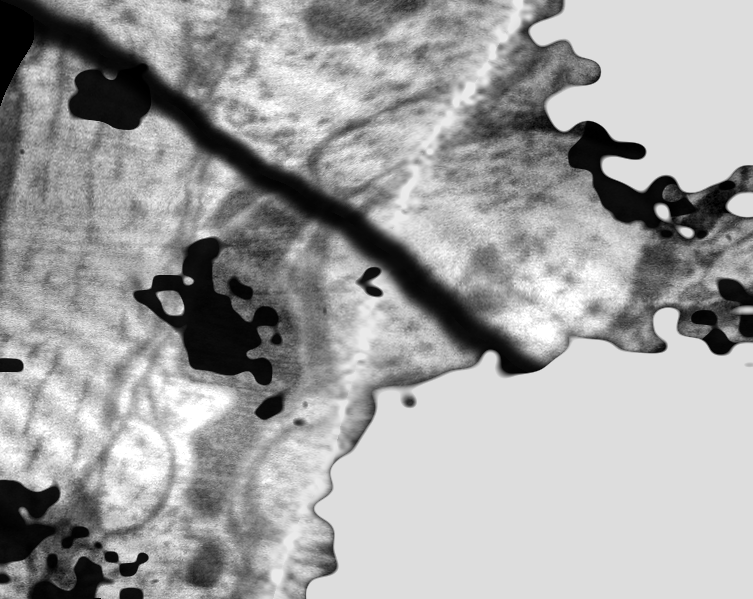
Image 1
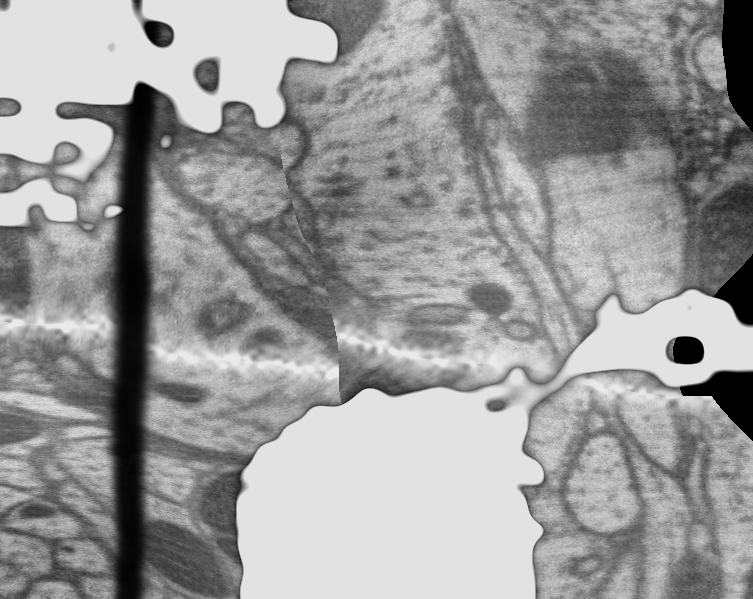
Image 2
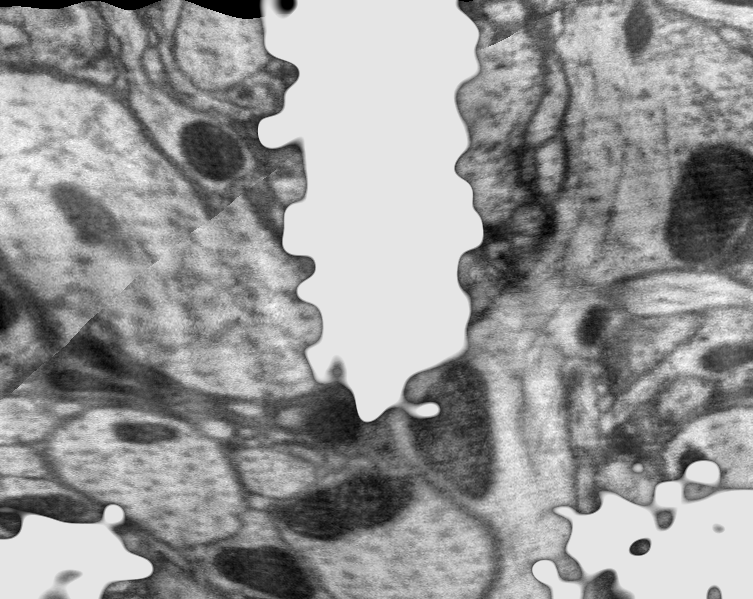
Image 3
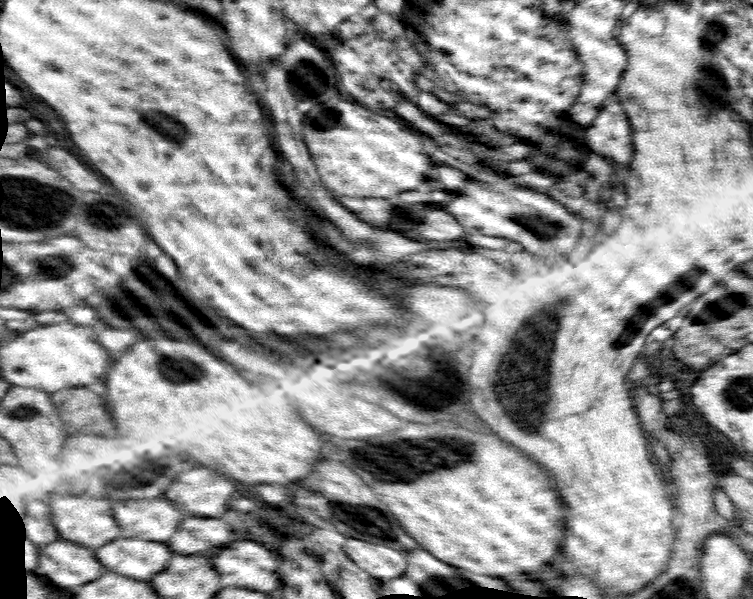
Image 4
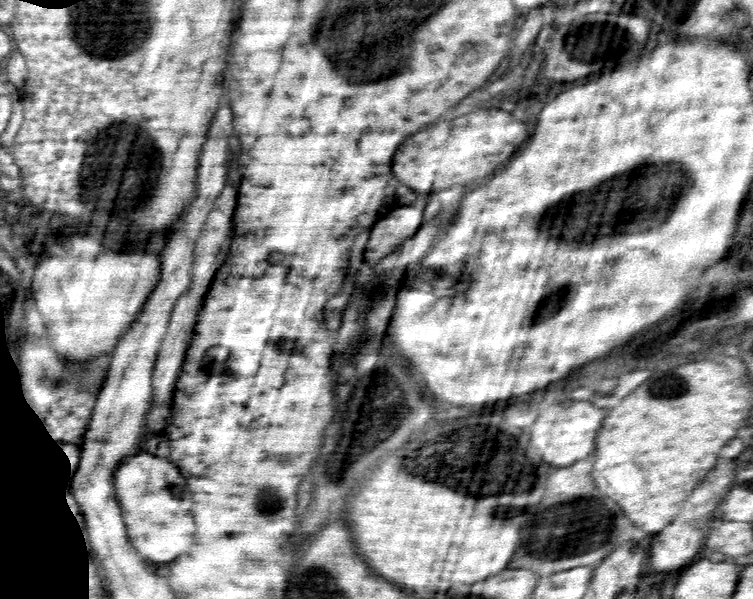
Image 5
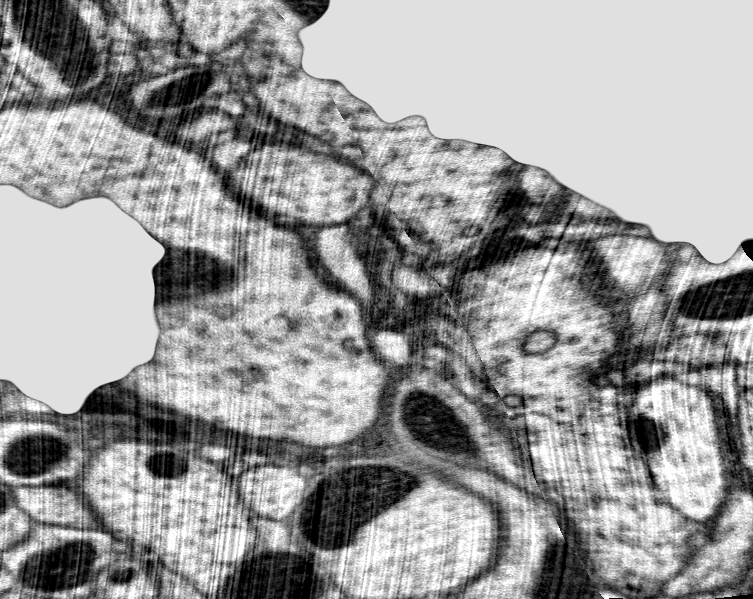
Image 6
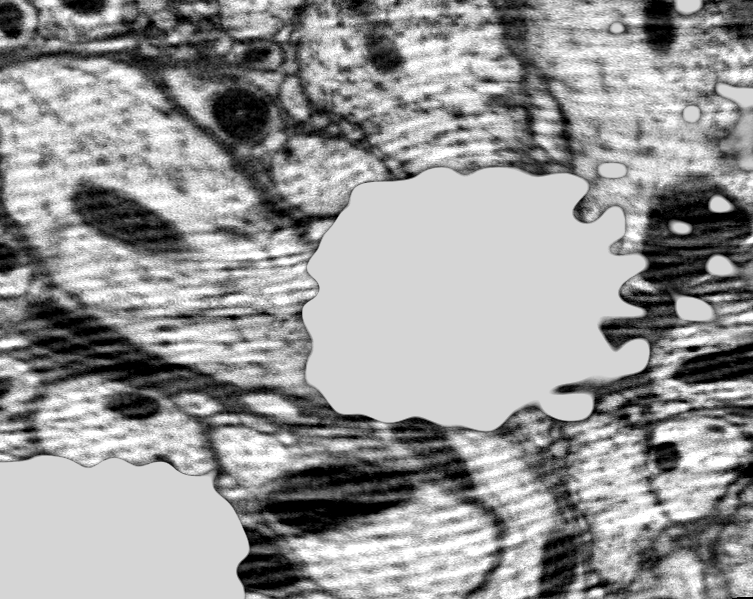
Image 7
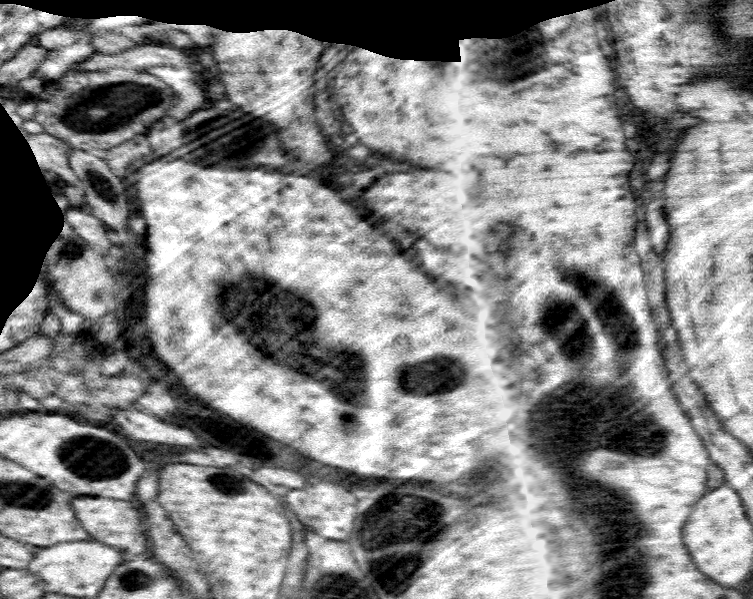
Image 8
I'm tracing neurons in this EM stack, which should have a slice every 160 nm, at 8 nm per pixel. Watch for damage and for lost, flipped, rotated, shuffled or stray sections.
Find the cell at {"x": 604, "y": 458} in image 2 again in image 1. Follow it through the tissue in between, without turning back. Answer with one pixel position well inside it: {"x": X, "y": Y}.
{"x": 135, "y": 470}

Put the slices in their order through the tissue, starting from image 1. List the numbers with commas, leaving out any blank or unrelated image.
1, 8, 2, 5, 6, 7, 3, 4

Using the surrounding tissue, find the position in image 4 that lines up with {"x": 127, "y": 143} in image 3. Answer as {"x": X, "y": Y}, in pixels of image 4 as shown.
{"x": 221, "y": 70}

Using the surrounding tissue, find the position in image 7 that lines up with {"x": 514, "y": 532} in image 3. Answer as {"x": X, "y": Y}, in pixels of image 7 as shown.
{"x": 506, "y": 519}

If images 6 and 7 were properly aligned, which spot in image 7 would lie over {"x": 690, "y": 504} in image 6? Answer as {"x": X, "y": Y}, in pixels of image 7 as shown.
{"x": 675, "y": 514}

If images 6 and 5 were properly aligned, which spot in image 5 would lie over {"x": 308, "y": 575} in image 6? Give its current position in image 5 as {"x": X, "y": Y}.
{"x": 551, "y": 535}

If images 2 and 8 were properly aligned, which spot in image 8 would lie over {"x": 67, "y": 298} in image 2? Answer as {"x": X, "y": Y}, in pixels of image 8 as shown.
{"x": 165, "y": 293}

